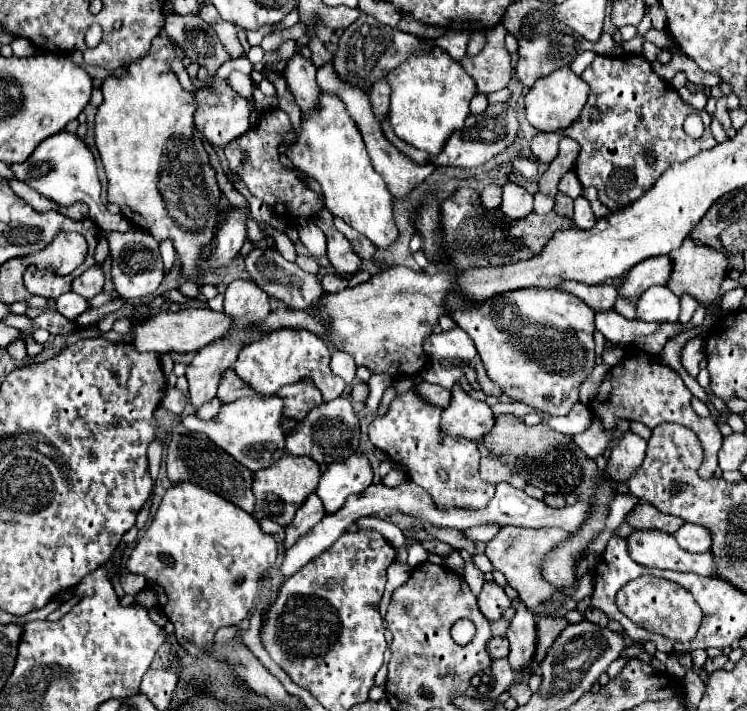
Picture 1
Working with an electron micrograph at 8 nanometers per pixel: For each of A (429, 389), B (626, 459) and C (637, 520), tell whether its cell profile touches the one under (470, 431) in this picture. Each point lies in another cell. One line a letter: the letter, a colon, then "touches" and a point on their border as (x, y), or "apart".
A: touches (449, 402)
B: apart
C: apart

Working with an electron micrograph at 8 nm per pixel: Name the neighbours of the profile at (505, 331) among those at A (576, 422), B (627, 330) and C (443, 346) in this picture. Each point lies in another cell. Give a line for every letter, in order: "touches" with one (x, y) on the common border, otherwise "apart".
A: touches (565, 414)
B: touches (594, 320)
C: touches (470, 338)

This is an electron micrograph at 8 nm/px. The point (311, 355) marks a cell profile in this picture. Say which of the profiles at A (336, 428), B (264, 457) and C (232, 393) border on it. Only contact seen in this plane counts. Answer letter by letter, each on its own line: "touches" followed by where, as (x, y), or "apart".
A: touches (333, 398)
B: touches (264, 395)
C: touches (244, 381)

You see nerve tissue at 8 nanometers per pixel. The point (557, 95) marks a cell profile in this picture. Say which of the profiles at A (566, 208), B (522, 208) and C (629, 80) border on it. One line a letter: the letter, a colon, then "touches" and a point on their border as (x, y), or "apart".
A: apart
B: apart
C: touches (581, 110)

